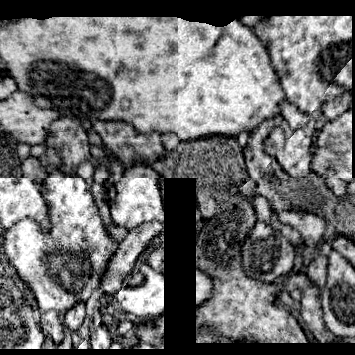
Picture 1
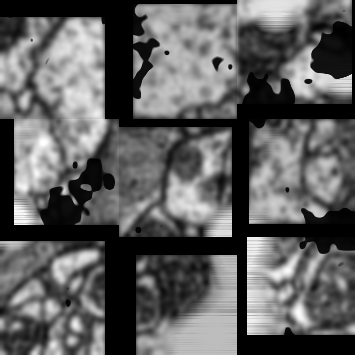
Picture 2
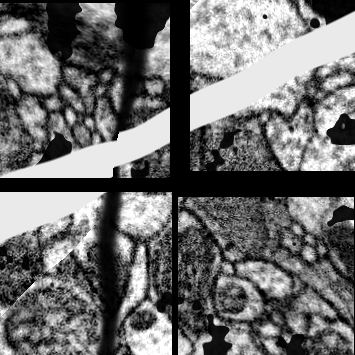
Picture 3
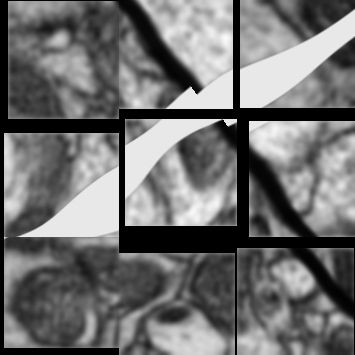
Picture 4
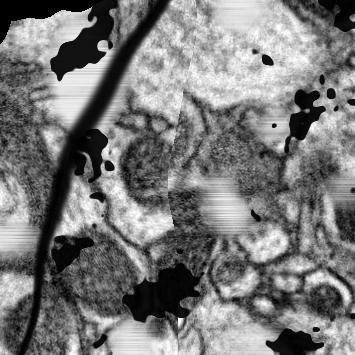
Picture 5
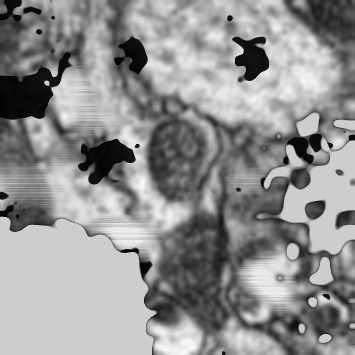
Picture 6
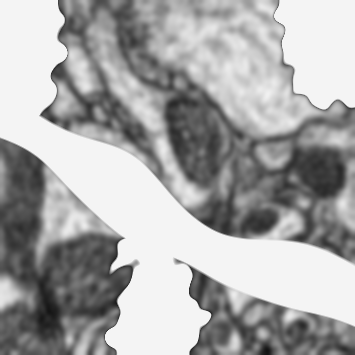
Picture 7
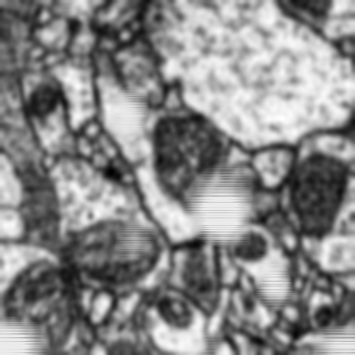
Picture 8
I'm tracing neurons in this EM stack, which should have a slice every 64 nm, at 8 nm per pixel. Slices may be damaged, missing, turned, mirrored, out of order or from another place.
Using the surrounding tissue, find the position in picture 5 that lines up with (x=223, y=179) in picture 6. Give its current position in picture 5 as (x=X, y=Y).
(x=214, y=158)

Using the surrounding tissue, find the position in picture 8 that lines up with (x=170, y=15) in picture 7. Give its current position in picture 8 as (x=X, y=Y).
(x=170, y=30)

